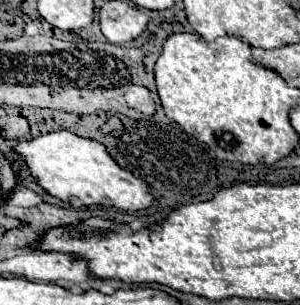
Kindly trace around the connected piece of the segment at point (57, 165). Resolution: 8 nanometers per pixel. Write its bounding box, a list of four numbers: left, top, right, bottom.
[16,131,156,211]

